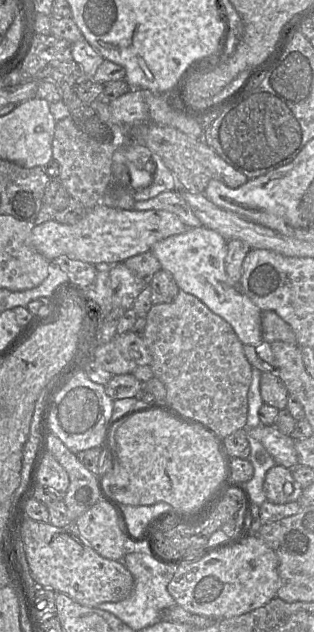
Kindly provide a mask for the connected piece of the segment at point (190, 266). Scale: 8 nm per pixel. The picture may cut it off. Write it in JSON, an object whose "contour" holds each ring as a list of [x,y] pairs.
{"contour":[[[201,226],[158,241],[150,251],[160,262],[161,269],[171,274],[179,290],[195,296],[228,322],[243,345],[257,346],[263,341],[262,310],[238,286],[230,283],[225,270],[227,242],[218,232]]]}

